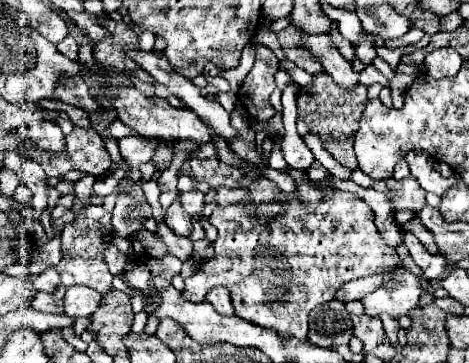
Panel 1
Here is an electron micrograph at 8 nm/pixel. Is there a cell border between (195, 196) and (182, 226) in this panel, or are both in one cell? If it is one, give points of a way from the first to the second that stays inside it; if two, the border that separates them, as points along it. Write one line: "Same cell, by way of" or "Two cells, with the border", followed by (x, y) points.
Two cells, with the border (178, 198), (180, 198), (182, 209), (184, 209), (184, 211), (186, 211), (186, 213), (188, 213), (188, 215), (191, 215), (193, 218)

